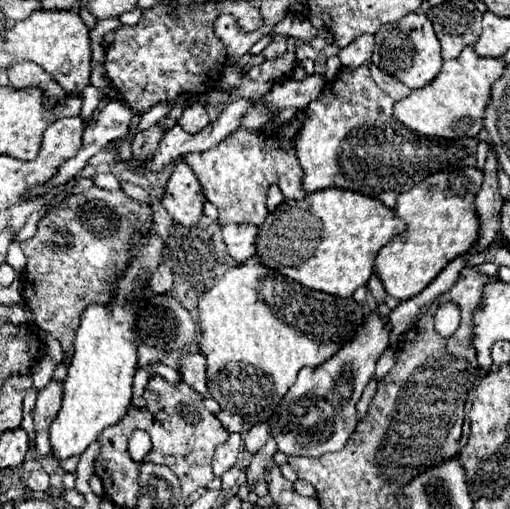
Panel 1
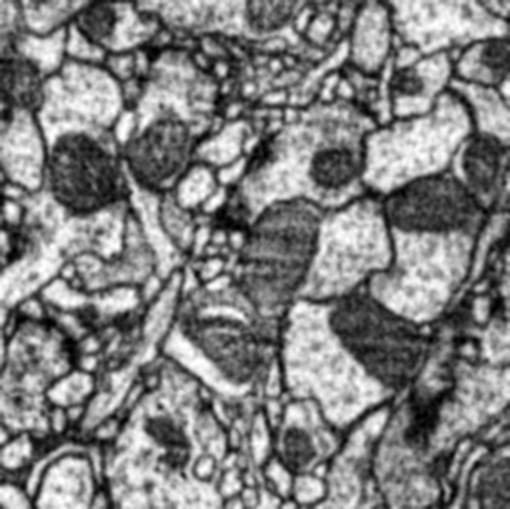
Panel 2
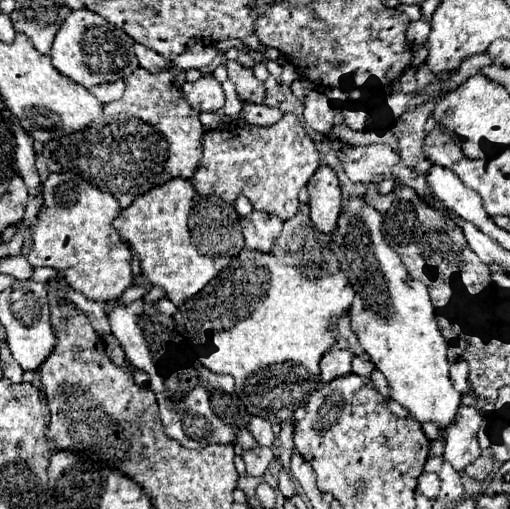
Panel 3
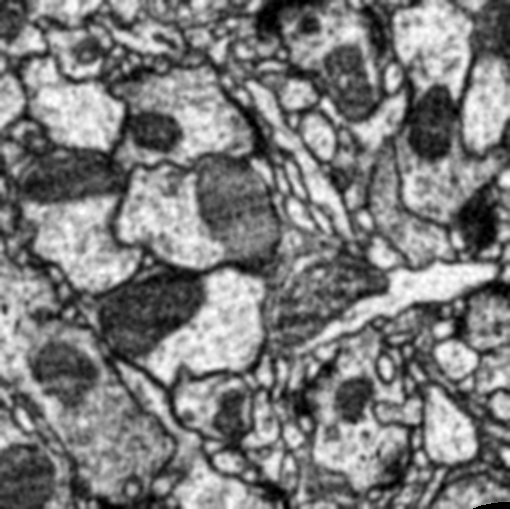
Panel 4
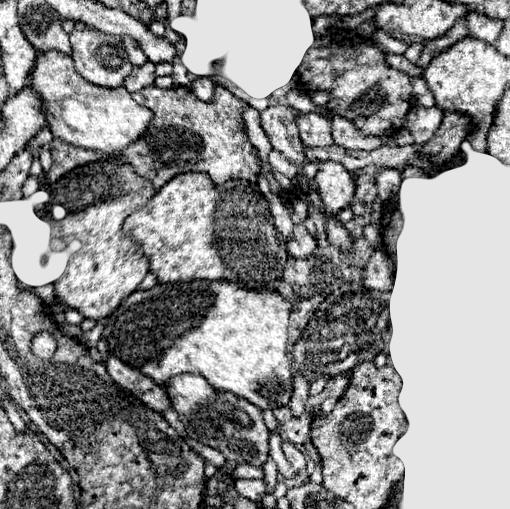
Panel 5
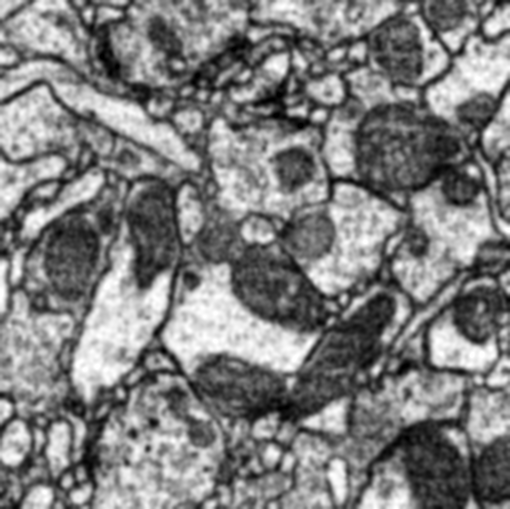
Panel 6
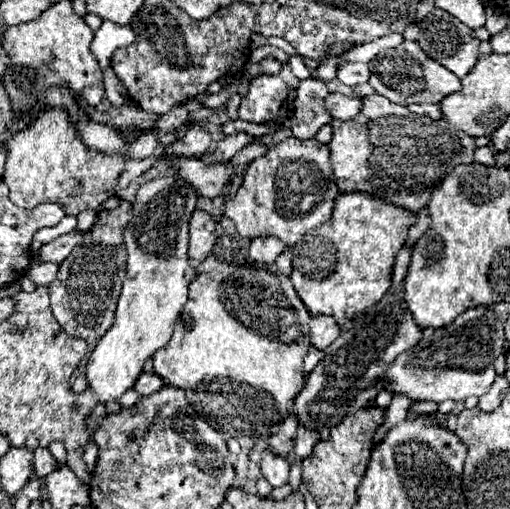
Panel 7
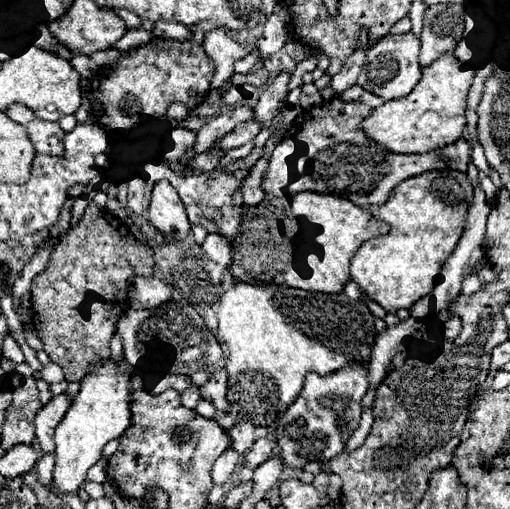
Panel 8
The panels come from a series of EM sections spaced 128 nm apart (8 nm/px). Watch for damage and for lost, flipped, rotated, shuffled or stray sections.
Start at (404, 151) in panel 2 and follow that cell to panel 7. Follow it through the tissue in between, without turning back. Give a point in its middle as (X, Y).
(495, 89)

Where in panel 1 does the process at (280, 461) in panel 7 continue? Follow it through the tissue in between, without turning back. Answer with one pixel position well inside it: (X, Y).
(283, 493)

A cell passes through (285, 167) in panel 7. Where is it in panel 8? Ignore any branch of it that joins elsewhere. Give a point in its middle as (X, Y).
(208, 198)

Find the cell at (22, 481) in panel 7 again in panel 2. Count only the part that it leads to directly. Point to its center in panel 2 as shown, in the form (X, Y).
(15, 456)

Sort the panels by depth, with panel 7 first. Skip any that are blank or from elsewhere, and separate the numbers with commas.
7, 6, 3, 1, 8, 5, 4, 2

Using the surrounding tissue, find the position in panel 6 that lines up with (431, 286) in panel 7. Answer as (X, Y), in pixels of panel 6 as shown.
(421, 267)

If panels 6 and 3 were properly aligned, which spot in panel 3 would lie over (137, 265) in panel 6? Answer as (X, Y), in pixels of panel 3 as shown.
(372, 265)

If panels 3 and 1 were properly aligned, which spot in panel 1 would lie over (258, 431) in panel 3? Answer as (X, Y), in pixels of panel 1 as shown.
(267, 433)

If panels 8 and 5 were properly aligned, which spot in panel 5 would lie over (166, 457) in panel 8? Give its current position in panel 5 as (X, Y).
(364, 445)

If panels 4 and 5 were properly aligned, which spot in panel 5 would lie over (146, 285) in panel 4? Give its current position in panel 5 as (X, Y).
(148, 299)

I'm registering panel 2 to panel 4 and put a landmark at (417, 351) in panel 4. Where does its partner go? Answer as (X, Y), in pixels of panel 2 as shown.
(112, 390)

